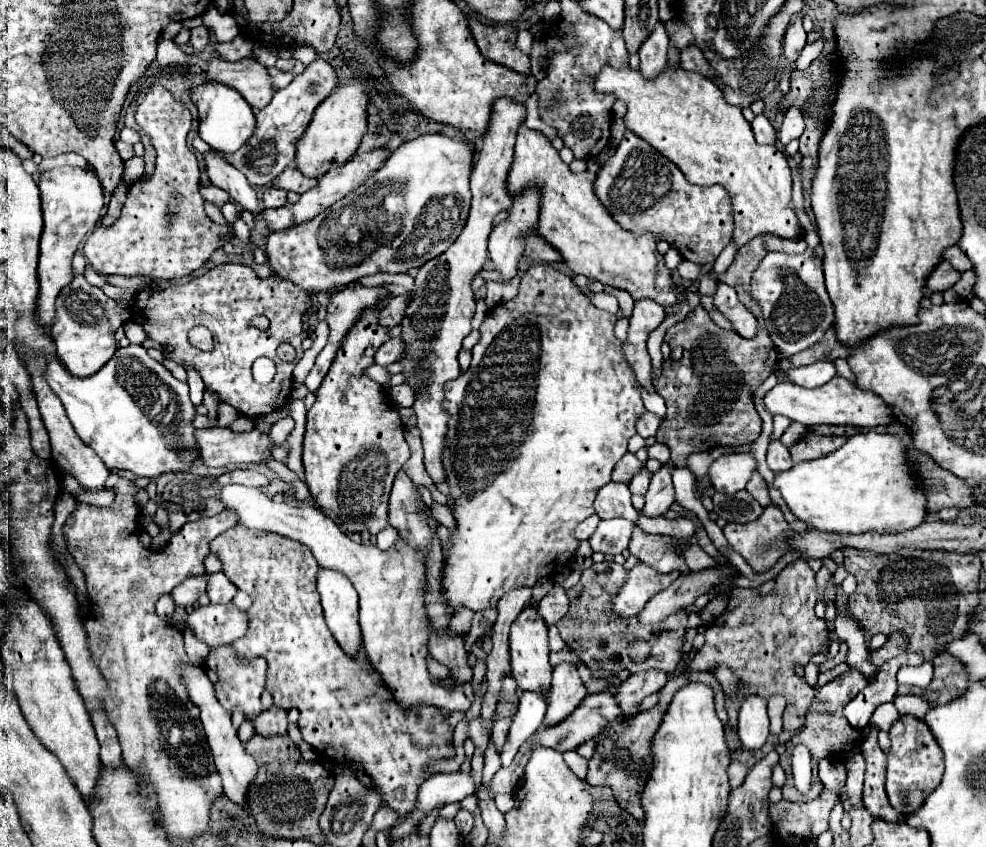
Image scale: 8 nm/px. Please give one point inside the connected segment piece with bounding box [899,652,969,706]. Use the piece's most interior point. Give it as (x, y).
(950, 680)

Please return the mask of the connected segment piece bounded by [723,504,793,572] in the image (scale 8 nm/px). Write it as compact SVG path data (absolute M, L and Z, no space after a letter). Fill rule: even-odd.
M771 504L763 510L763 514L755 520L755 522L749 522L749 524L727 524L723 528L725 532L725 538L729 540L729 546L739 552L745 562L755 570L755 572L767 572L769 568L773 568L773 564L787 552L787 546L785 546L785 540L791 536L791 526L787 524L787 520L783 518L783 512ZM761 546L769 546L767 552L761 552Z

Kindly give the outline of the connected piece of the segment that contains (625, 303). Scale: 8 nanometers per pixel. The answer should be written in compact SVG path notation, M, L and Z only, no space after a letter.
M605 286L605 292L611 294L611 296L615 296L615 298L619 300L619 310L623 312L623 316L625 316L625 318L631 318L633 304L635 304L633 298L631 298L631 294L625 292L625 290L619 290L619 288L611 288L611 286Z

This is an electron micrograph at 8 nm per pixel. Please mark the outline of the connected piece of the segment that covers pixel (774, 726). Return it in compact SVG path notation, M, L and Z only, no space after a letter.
M773 696L768 699L767 712L769 718L771 718L771 734L773 736L779 736L781 734L781 716L783 716L783 710L785 710L785 698L783 696Z

